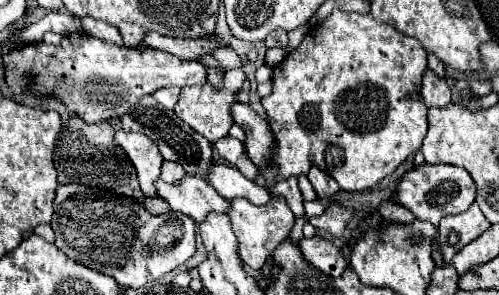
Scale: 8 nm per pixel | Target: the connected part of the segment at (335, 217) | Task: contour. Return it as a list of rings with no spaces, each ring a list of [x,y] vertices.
[[[331,204],[321,216],[313,216],[308,219],[308,222],[311,222],[317,230],[325,230],[333,236],[341,236],[349,218],[351,218],[351,210],[345,210],[337,204]]]

